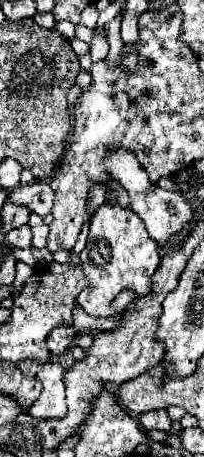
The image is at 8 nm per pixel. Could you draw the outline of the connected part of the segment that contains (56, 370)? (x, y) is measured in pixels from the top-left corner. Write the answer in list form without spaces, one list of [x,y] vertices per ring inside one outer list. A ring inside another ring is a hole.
[[[34,359],[20,361],[18,367],[30,375],[38,377],[42,383],[42,393],[34,401],[34,407],[30,407],[30,415],[38,419],[62,419],[66,417],[66,401],[64,401],[64,373],[66,369],[60,363],[38,363]]]

